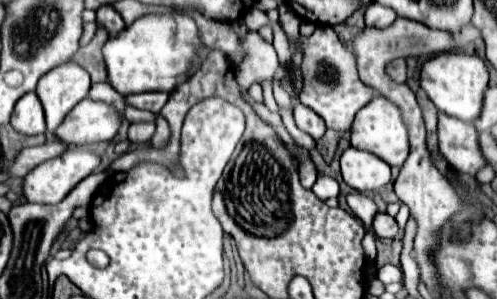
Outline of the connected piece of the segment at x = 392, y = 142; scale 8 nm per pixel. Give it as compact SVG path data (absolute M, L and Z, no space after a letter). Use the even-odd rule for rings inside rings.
M375 96L365 108L361 108L361 112L357 112L355 122L351 126L351 146L377 154L389 166L403 166L411 146L409 146L407 126L403 122L403 116L397 104L393 104L391 100L385 100L383 96Z

